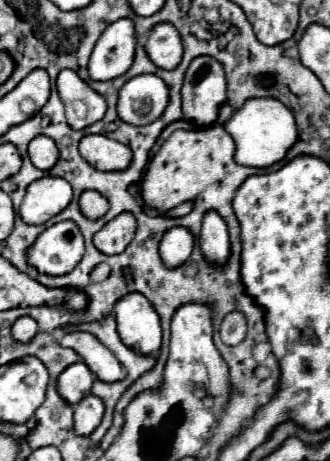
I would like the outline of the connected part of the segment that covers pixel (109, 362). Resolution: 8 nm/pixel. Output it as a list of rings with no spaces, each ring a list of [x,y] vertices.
[[[69,333],[61,339],[63,347],[71,347],[75,349],[81,359],[85,361],[85,365],[97,375],[97,379],[101,379],[103,383],[115,383],[125,379],[125,369],[123,365],[117,361],[117,357],[105,347],[101,345],[93,335],[89,333]]]

